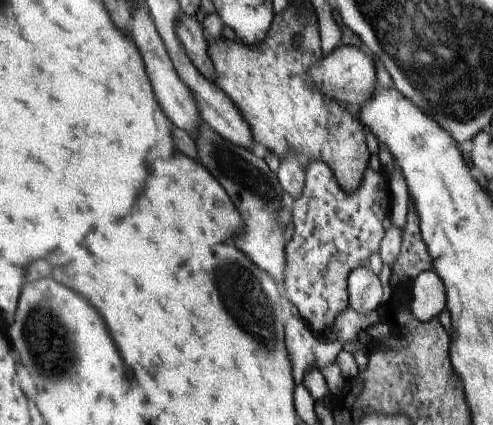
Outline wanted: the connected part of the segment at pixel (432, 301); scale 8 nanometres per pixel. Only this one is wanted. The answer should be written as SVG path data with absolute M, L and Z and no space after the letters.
M434 270L420 272L412 282L410 310L420 322L428 322L446 308L446 294L440 276Z

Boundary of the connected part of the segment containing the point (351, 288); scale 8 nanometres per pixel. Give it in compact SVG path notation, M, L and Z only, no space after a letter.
M369 265L355 268L348 275L348 307L360 314L370 314L384 305L383 287L380 277L372 272Z

